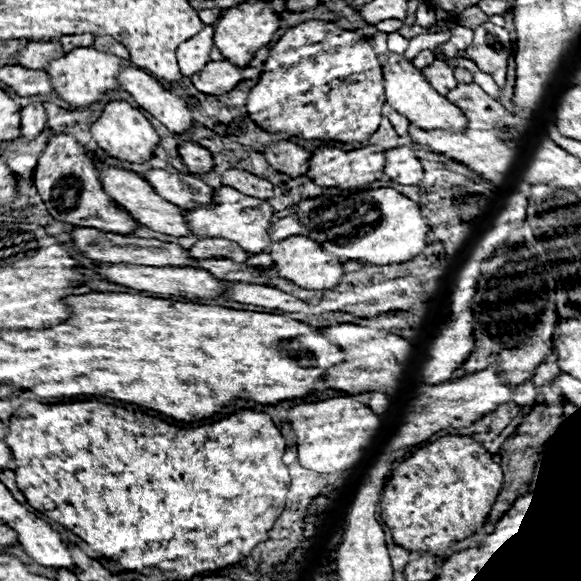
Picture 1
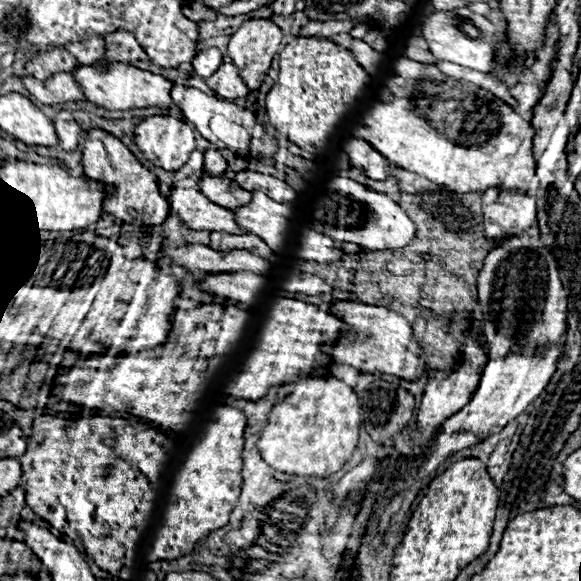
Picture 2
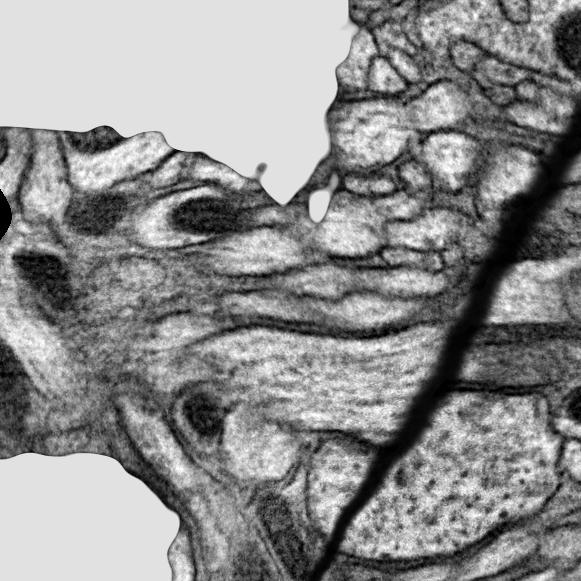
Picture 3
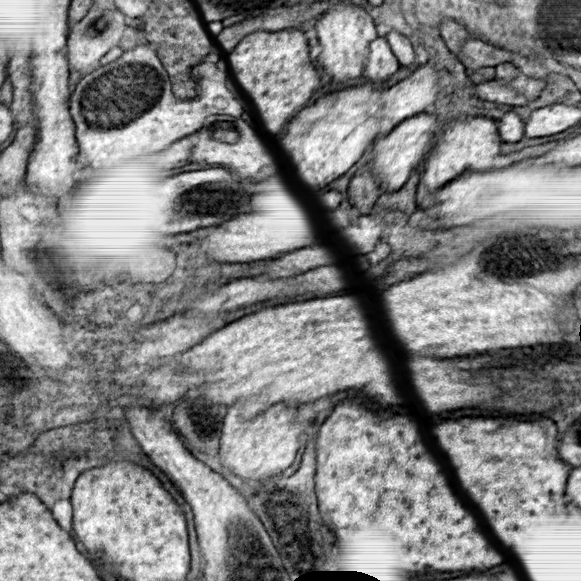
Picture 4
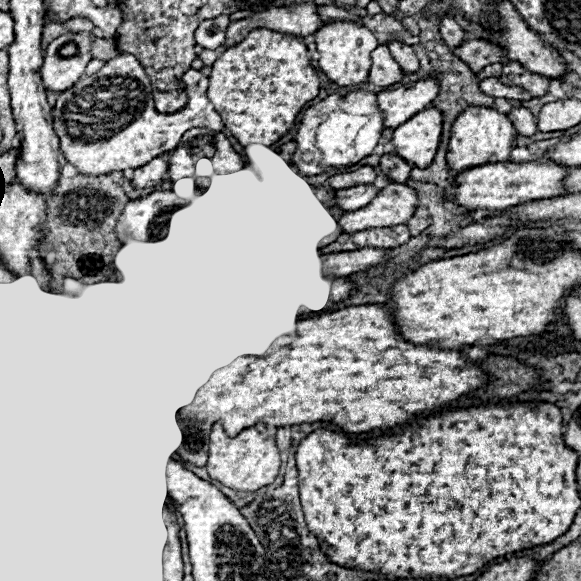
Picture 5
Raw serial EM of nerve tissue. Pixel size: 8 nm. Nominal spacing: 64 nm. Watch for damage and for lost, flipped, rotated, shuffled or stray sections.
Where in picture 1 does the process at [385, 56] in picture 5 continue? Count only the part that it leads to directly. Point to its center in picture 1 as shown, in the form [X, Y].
[219, 76]

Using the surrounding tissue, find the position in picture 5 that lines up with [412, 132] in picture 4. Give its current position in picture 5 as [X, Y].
[428, 122]

